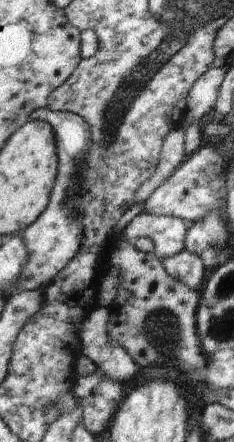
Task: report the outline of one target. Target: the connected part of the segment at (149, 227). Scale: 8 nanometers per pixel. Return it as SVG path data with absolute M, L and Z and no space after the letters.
M150 212L137 215L121 231L122 237L132 241L150 238L155 245L154 255L162 261L185 250L185 237L189 225L176 216L156 216Z

